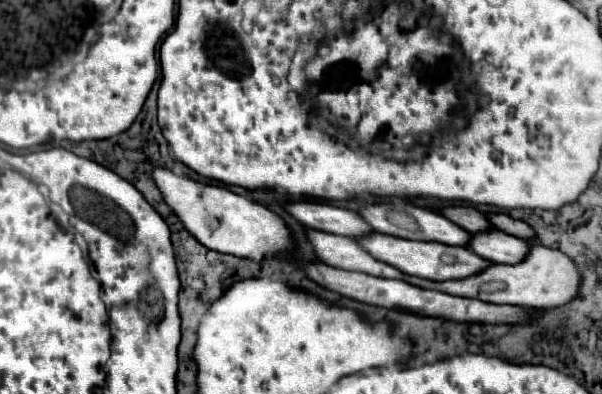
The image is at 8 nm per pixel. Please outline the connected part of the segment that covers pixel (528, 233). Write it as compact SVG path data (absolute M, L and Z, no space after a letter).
M489 214L489 218L491 218L491 222L495 222L495 228L503 230L505 234L511 234L511 236L517 236L523 240L537 240L535 230L527 222L513 220L507 214Z

